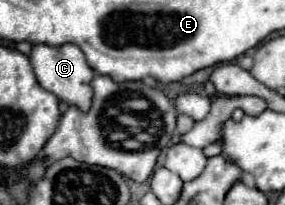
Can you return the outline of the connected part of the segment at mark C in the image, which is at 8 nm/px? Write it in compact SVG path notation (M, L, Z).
M33 46L31 48L31 64L37 76L37 82L53 92L57 98L61 98L61 102L69 104L69 106L79 106L81 110L89 110L91 106L91 80L93 80L93 70L89 68L89 64L85 62L85 56L81 54L79 46Z

